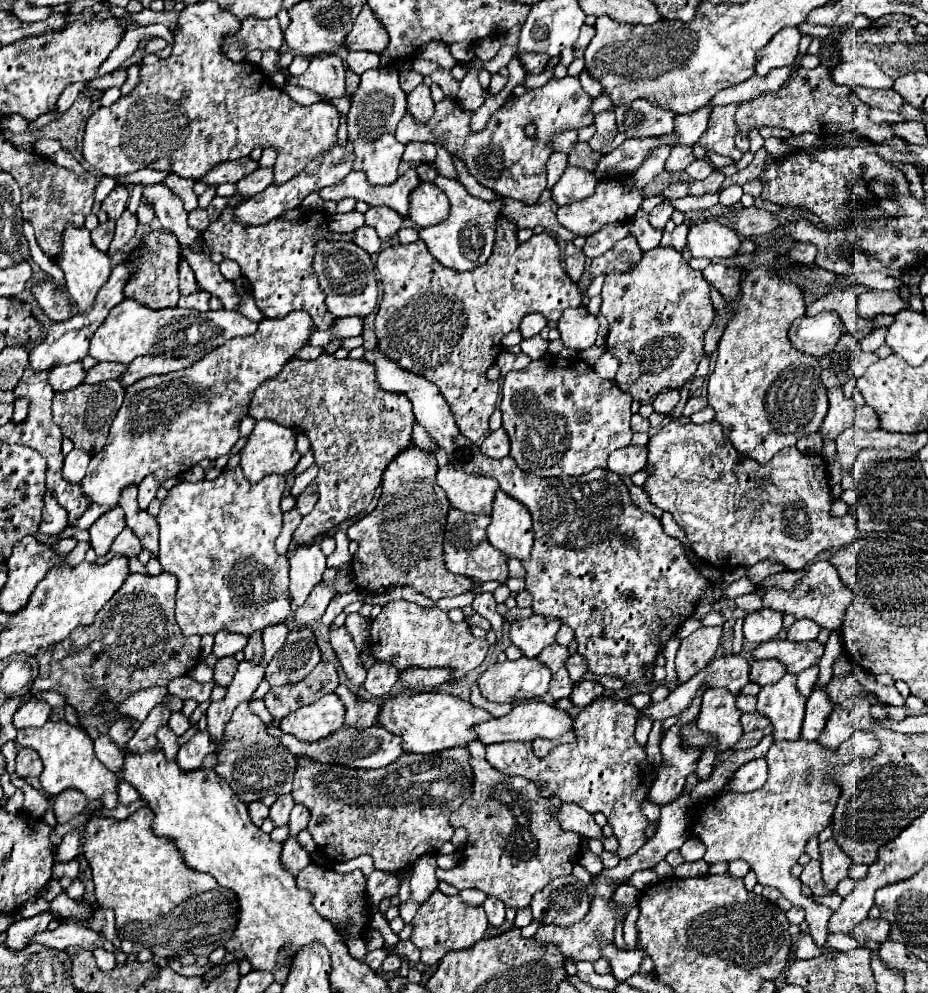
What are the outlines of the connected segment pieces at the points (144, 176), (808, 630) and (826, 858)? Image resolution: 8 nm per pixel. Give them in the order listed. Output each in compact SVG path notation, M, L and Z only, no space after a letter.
M140 169L136 173L124 175L124 177L116 177L116 181L120 185L148 185L148 183L162 183L164 177L168 177L168 171L154 171L154 169Z
M798 619L790 629L788 629L788 641L810 641L816 639L820 627L814 621L808 619Z
M834 839L820 843L820 863L822 863L822 881L828 893L836 891L840 879L848 875L852 859L836 845Z

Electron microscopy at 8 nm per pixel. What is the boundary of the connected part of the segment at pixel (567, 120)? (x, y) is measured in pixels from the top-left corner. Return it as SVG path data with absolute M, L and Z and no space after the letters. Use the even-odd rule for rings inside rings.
M578 77L550 79L546 85L530 89L526 95L504 103L494 113L494 117L490 117L488 125L478 133L470 129L470 113L460 111L454 99L444 99L438 103L438 109L428 123L418 123L410 113L406 113L396 129L396 139L400 143L434 143L436 139L444 137L444 147L468 165L470 175L480 185L490 187L494 193L516 199L524 205L534 205L540 193L546 189L546 161L552 153L552 149L548 149L550 137L564 129L590 125L594 119L590 103L592 99L582 91ZM530 121L538 127L534 139L526 137L524 133L524 127Z

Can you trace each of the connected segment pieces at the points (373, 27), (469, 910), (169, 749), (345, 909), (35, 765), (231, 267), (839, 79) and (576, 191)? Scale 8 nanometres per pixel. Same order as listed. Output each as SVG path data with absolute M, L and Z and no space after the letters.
M364 5L360 15L354 21L352 31L346 37L346 49L382 53L386 45L388 45L388 31L384 29L384 25L376 21L376 15L372 15L372 9Z
M436 889L436 893L432 893L432 897L428 897L428 901L424 901L424 905L420 905L420 909L416 911L416 917L412 921L410 941L420 949L422 963L432 967L448 951L474 947L480 939L484 939L486 927L488 919L482 907L470 907L460 897L450 897Z
M160 727L158 733L156 733L156 737L158 737L158 743L164 749L164 755L166 757L176 757L178 747L180 747L178 745L178 735L174 735L174 731L170 727Z
M308 865L306 869L302 869L296 877L296 885L300 889L306 889L312 893L312 905L330 921L334 921L338 927L348 927L348 931L352 935L356 935L354 939L350 939L346 945L350 949L350 953L356 957L356 959L362 959L368 951L364 947L364 931L368 929L368 901L366 901L366 881L362 877L360 871L352 871L352 873L346 873L346 875L338 875L330 869L324 869L324 867L318 867L318 865Z
M23 748L16 755L16 773L20 777L30 777L40 773L40 757L32 748Z
M223 259L219 263L219 268L222 275L229 281L233 282L241 276L240 267L235 261Z
M854 59L854 61L842 61L834 67L832 79L838 85L848 85L850 89L862 85L872 89L890 89L892 79L882 73L882 69L868 59Z
M566 167L562 177L552 187L552 199L562 207L574 201L582 201L594 193L598 179L594 173L580 167Z

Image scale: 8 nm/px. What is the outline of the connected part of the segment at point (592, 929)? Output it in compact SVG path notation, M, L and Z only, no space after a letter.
M594 899L592 907L588 911L588 915L570 925L570 927L556 927L556 925L542 925L536 933L534 933L534 941L538 943L552 943L558 947L558 951L568 957L570 961L598 961L600 959L600 949L598 949L598 941L612 941L614 939L614 923L616 923L616 907L610 901L602 901L602 899Z

